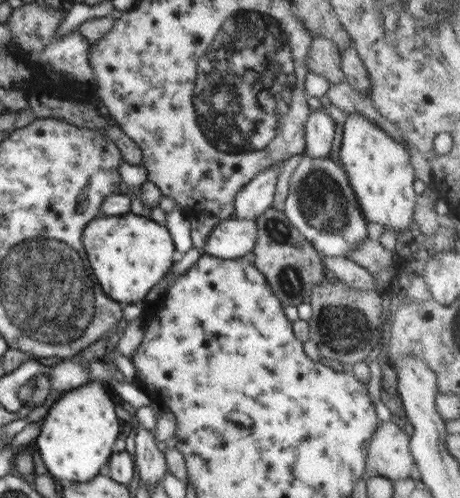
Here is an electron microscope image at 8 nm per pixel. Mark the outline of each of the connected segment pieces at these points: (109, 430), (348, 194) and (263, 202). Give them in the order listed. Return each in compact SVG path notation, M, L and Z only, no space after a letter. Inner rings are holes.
M92 381L65 392L48 410L38 436L38 450L52 476L88 482L108 462L120 429L112 394L103 382Z
M301 156L290 176L289 192L284 200L284 214L294 228L320 253L322 258L343 256L348 258L350 249L358 247L368 237L368 220L362 216L356 194L350 188L348 176L331 158Z
M284 160L268 166L242 187L234 197L234 216L232 217L256 221L260 214L270 209L282 168L286 168Z

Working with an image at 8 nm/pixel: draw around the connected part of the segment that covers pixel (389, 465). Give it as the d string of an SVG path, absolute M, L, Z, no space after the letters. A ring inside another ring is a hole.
M380 421L368 441L365 475L377 475L392 481L410 478L415 461L410 452L411 437L392 421Z

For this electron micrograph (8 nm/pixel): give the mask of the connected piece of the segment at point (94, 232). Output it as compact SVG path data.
M132 212L123 215L100 215L83 230L82 242L88 252L96 280L112 300L121 304L145 302L148 290L164 278L164 274L177 258L169 230L148 218L150 217Z

